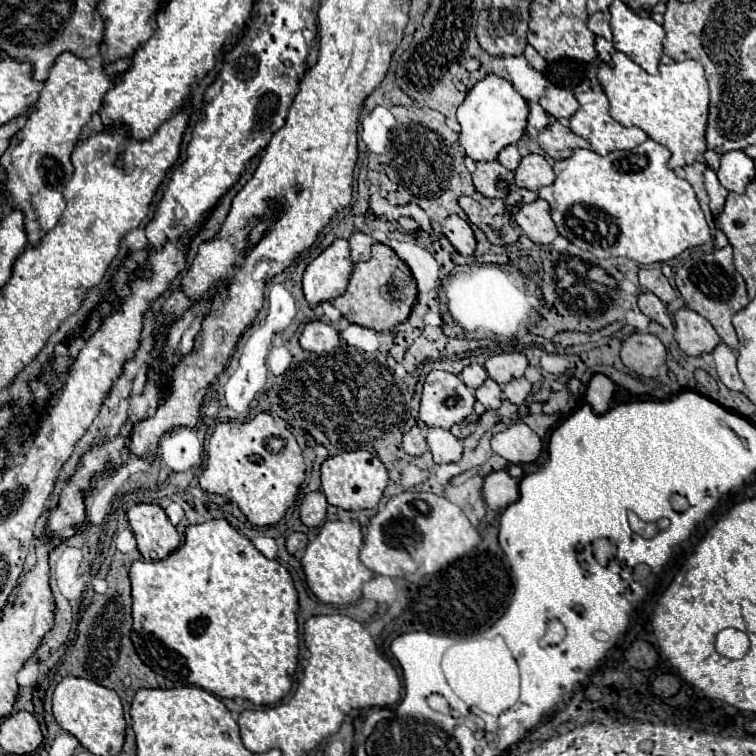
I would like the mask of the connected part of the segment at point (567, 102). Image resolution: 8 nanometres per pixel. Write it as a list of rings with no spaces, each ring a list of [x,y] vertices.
[[[548,86],[546,94],[540,98],[540,104],[548,114],[552,114],[558,120],[570,118],[580,108],[574,94],[566,88],[558,88],[558,86]]]

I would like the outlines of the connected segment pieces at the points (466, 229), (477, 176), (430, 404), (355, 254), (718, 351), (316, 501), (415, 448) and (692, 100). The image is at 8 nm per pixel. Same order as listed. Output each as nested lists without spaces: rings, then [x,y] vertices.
[[[452,214],[444,220],[442,224],[444,236],[452,242],[452,246],[462,254],[462,256],[472,256],[476,250],[476,238],[474,232],[470,228],[470,224],[466,220],[462,220],[460,216]]]
[[[498,160],[476,162],[472,178],[476,190],[486,198],[506,198],[512,190],[516,190],[514,174],[506,170]]]
[[[432,370],[424,382],[418,416],[430,428],[450,430],[472,414],[474,402],[472,390],[458,376]]]
[[[354,232],[348,242],[350,242],[350,248],[352,248],[352,260],[354,260],[354,262],[368,260],[368,256],[370,256],[370,246],[374,244],[374,240],[372,240],[368,234],[364,234],[364,232]]]
[[[718,344],[718,346],[714,348],[712,356],[714,356],[714,362],[716,362],[718,378],[720,378],[730,390],[742,392],[742,390],[744,390],[744,382],[740,380],[740,374],[738,374],[738,368],[736,368],[736,354],[734,354],[726,344]]]
[[[322,492],[306,494],[300,504],[300,522],[308,528],[320,526],[326,518],[326,508],[328,508],[328,502]]]
[[[416,426],[404,434],[402,446],[404,446],[406,454],[410,454],[410,456],[422,456],[428,450],[428,444],[426,444],[426,438],[422,436],[422,430]]]
[[[616,52],[612,60],[612,68],[608,64],[600,64],[598,68],[598,80],[610,100],[610,116],[622,126],[642,128],[652,140],[670,148],[674,162],[668,162],[668,168],[694,164],[698,154],[706,152],[708,82],[702,64],[696,60],[662,64],[660,74],[652,76],[622,52]]]

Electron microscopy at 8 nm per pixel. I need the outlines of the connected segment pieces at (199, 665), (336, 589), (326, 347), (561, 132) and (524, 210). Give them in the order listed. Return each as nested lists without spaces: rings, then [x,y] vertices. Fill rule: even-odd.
[[[226,520],[188,526],[184,544],[164,560],[132,562],[132,644],[156,674],[198,686],[220,698],[244,698],[256,706],[280,702],[292,688],[298,660],[298,594],[288,570],[262,556]]]
[[[334,520],[334,522],[324,522],[320,526],[318,536],[306,546],[304,556],[300,560],[306,584],[318,600],[326,604],[350,604],[362,596],[364,582],[368,582],[374,576],[368,568],[364,568],[364,564],[360,564],[358,552],[362,542],[364,536],[358,522]]]
[[[314,320],[304,326],[304,332],[300,334],[300,346],[306,352],[322,354],[330,352],[340,342],[340,334],[326,322]]]
[[[552,122],[548,128],[544,128],[540,132],[540,148],[552,156],[554,160],[564,160],[568,156],[572,156],[572,152],[576,148],[590,148],[590,144],[576,136],[564,122]]]
[[[538,198],[536,202],[522,206],[516,212],[516,216],[514,216],[516,222],[518,222],[518,226],[522,228],[522,232],[534,244],[540,244],[540,246],[552,244],[552,240],[558,236],[556,226],[552,224],[552,218],[550,218],[548,210],[550,210],[548,204],[544,204],[544,200]]]

